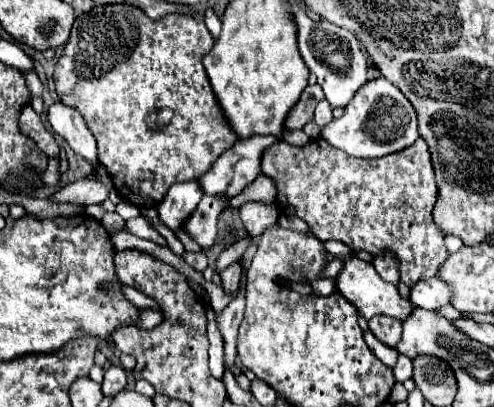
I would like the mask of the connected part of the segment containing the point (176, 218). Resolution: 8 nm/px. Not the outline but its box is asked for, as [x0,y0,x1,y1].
[157,179,203,229]

